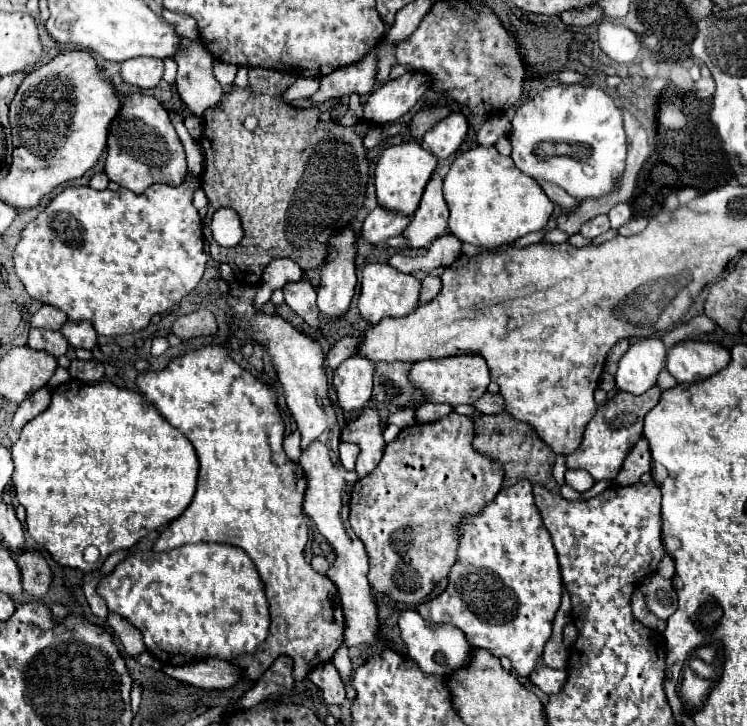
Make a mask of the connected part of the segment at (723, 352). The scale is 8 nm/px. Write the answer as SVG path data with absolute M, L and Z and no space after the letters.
M687 339L667 353L667 371L679 383L693 383L715 375L729 363L729 351L721 343Z

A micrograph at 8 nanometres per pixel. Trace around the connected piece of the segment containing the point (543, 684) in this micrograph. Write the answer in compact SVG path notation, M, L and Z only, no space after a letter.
M537 667L529 679L547 695L551 693L559 693L559 689L565 685L567 681L567 673L565 671L557 671L551 667Z

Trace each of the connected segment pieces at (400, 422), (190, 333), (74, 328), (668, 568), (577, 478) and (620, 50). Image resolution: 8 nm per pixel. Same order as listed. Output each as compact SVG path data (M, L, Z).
M405 407L405 409L397 411L395 415L389 415L387 417L387 425L397 425L401 429L409 427L409 425L413 425L413 413L415 413L413 407Z
M199 309L195 313L183 315L173 323L173 335L187 341L201 335L213 335L217 333L217 321L215 315L207 309Z
M67 321L61 327L63 337L69 341L71 347L83 347L83 349L93 349L97 343L97 333L91 327L91 323L83 323L83 321Z
M665 555L663 561L659 563L659 571L657 571L661 577L665 579L671 579L675 575L675 563L673 563L673 557L671 555Z
M567 471L567 473L565 473L565 481L567 481L575 491L579 491L579 493L589 491L589 489L593 487L593 483L595 483L595 479L593 479L587 471Z
M601 21L597 27L597 43L599 47L617 63L631 63L635 61L641 43L637 35L619 23Z

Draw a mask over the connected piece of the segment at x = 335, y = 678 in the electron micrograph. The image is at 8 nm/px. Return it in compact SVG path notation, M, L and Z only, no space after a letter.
M331 661L315 667L309 673L309 679L323 691L325 703L341 705L341 697L345 697L345 687L343 687L343 681L339 677L339 671L335 669L335 665Z

